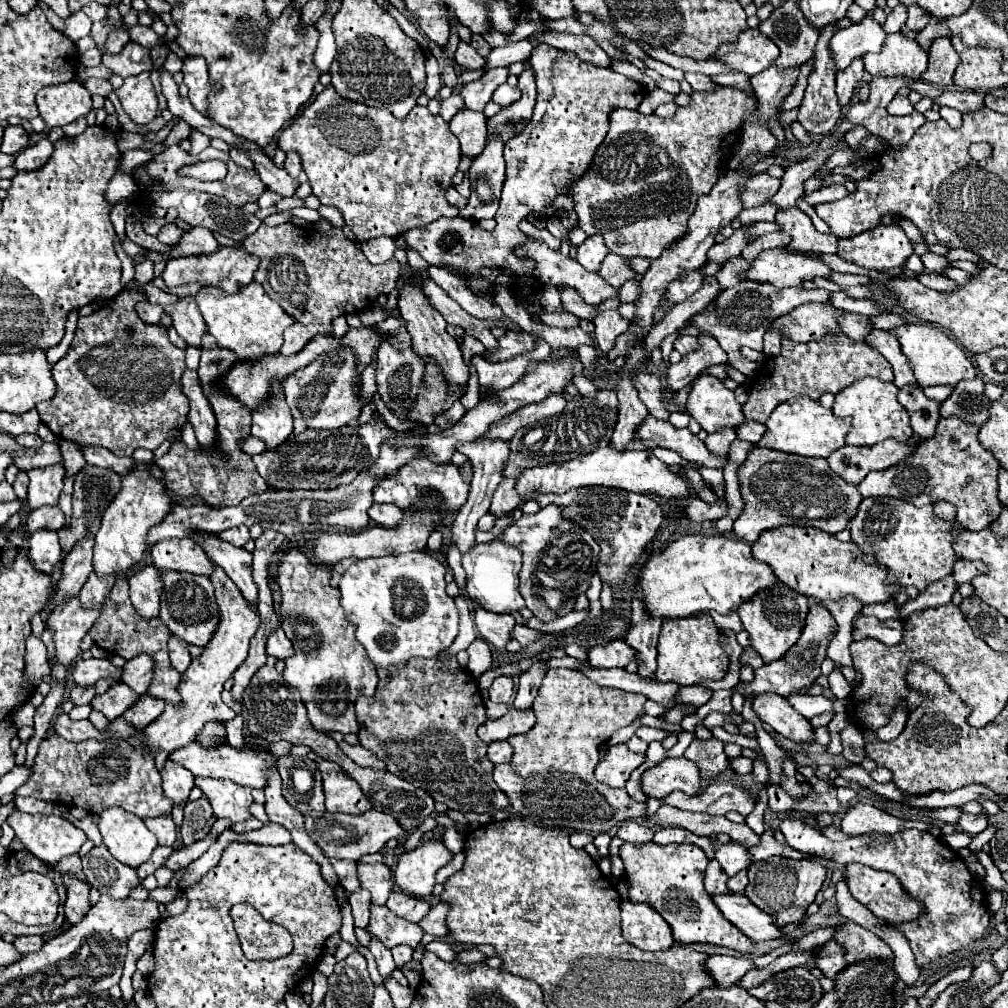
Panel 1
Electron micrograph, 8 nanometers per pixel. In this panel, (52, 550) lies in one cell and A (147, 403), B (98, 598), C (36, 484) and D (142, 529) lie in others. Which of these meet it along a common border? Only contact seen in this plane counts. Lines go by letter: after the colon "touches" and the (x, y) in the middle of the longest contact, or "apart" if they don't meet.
A: apart
B: apart
C: apart
D: apart

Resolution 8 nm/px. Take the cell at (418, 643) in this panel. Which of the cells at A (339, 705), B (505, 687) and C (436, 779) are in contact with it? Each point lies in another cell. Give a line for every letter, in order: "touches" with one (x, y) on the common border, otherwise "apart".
A: touches (355, 629)
B: apart
C: touches (407, 661)

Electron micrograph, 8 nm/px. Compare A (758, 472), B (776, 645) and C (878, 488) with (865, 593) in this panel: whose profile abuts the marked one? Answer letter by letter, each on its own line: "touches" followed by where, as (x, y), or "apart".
A: touches (796, 525)
B: touches (795, 590)
C: apart

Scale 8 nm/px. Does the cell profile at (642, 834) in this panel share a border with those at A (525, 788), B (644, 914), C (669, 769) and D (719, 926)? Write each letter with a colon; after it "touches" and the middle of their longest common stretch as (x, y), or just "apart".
A: touches (626, 821)
B: apart
C: apart
D: touches (636, 844)

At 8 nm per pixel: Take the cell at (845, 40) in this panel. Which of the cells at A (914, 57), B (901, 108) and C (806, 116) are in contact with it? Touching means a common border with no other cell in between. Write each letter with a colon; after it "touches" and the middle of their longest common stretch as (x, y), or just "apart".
A: touches (876, 52)
B: apart
C: touches (829, 53)

